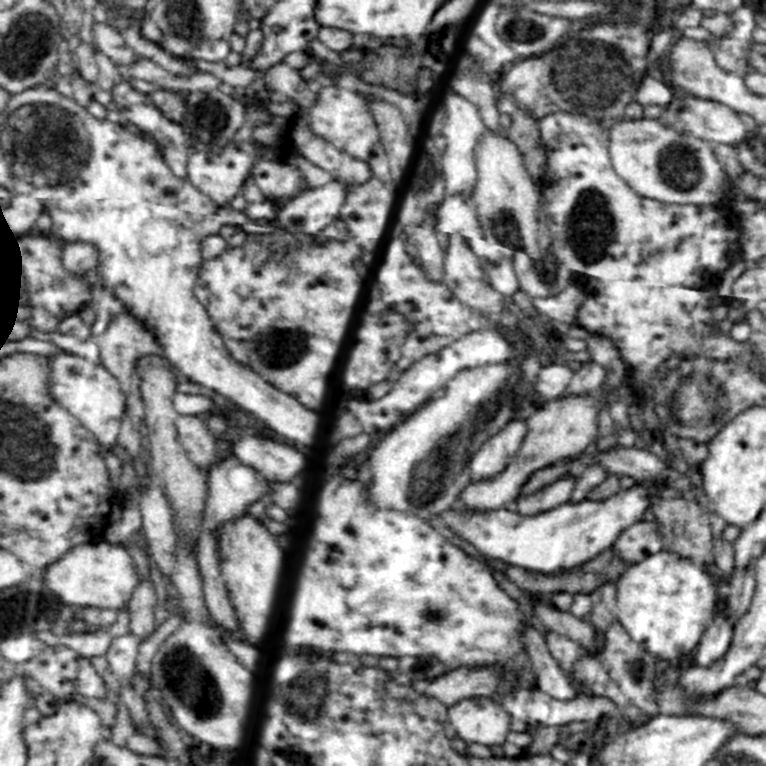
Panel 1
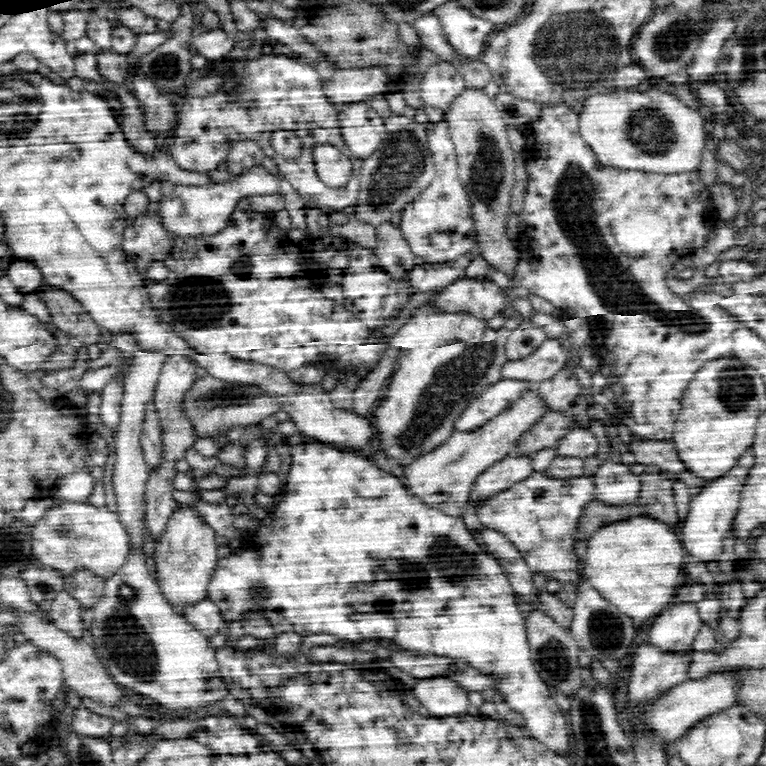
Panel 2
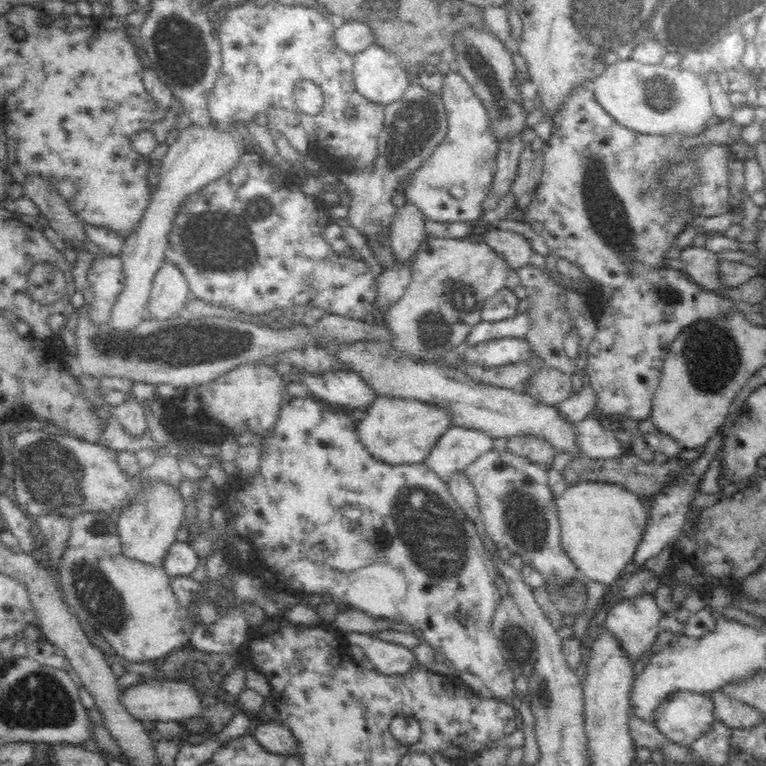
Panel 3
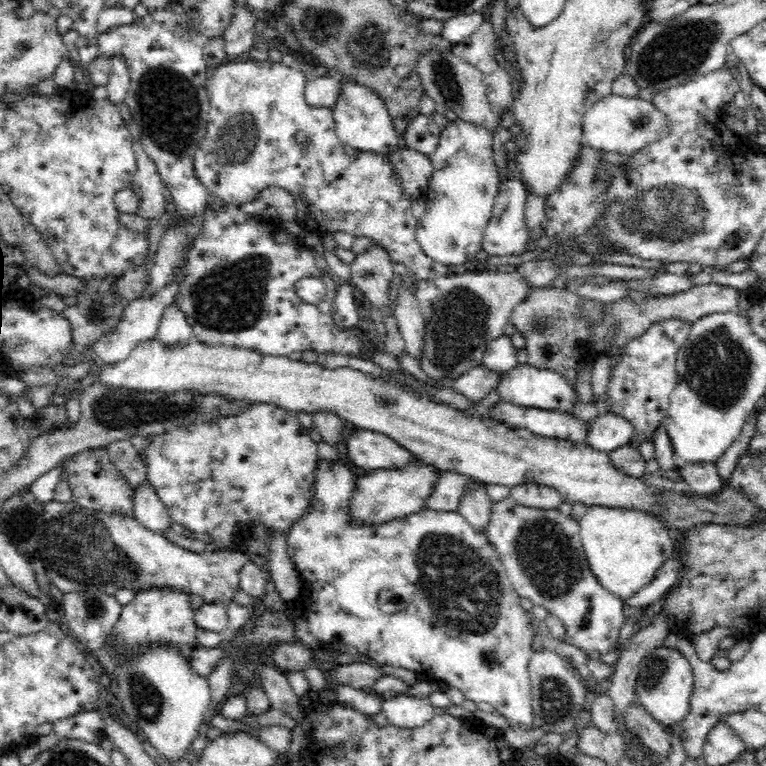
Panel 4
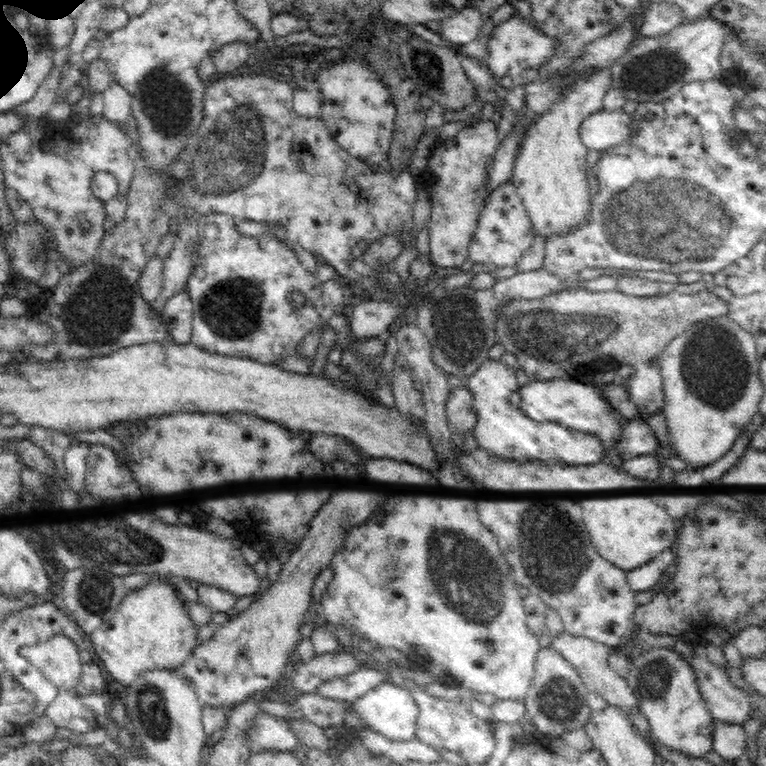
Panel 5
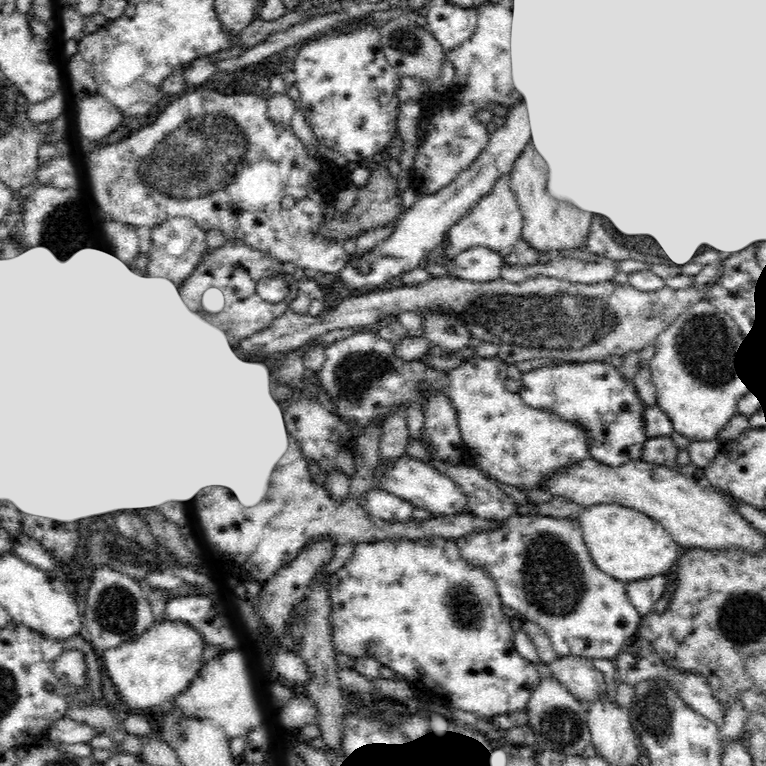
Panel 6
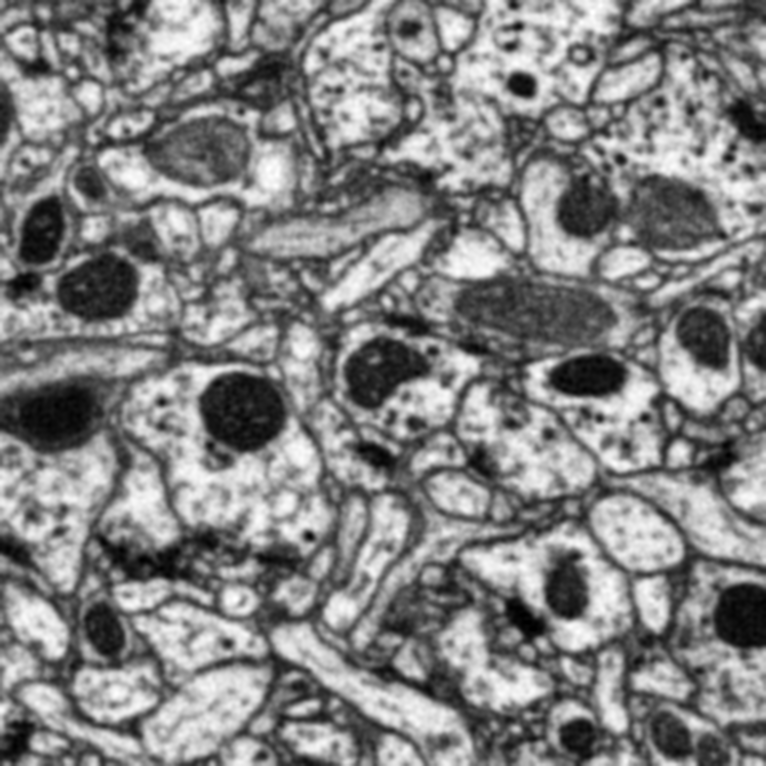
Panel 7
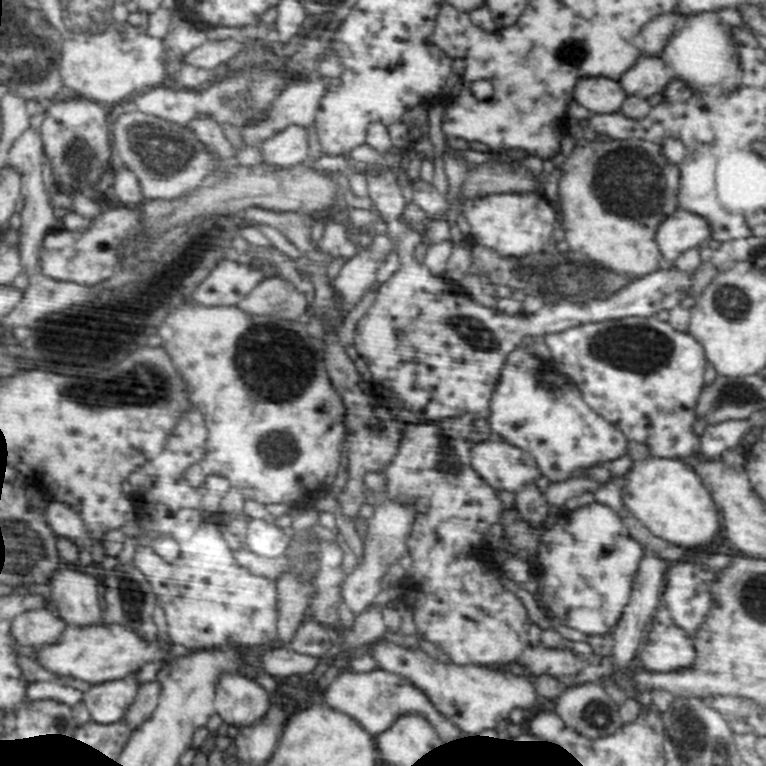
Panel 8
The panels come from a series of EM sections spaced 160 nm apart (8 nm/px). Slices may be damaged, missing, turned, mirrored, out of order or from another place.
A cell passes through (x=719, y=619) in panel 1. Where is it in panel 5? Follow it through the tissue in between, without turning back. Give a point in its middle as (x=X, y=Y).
(x=667, y=688)

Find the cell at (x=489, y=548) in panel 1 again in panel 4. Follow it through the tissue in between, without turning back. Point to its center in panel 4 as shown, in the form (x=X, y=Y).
(x=541, y=551)

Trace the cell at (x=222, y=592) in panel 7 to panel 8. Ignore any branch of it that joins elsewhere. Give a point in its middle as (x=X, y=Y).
(x=264, y=540)

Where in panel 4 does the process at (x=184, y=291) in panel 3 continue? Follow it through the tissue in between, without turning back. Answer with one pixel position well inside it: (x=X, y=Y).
(x=174, y=330)

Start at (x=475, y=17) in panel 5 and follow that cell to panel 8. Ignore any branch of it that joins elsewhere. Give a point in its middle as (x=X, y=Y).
(x=506, y=2)

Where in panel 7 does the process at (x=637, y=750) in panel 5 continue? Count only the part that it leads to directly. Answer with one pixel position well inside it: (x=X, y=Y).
(x=607, y=697)

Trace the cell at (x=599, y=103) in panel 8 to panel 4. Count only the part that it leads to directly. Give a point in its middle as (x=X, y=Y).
(x=618, y=125)

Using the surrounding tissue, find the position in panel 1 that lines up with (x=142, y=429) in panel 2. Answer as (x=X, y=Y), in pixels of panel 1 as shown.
(x=197, y=476)

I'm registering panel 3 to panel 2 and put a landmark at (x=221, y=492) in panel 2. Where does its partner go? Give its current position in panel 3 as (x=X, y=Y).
(x=193, y=433)

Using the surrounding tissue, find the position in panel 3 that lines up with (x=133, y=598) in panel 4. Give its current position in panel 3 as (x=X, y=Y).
(x=111, y=533)

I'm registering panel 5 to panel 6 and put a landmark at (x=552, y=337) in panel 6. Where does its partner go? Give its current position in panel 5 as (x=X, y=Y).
(x=559, y=346)

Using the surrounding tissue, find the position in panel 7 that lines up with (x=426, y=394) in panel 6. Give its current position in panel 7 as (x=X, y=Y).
(x=437, y=391)

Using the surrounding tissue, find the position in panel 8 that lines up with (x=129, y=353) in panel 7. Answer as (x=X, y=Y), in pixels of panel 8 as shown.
(x=165, y=299)

